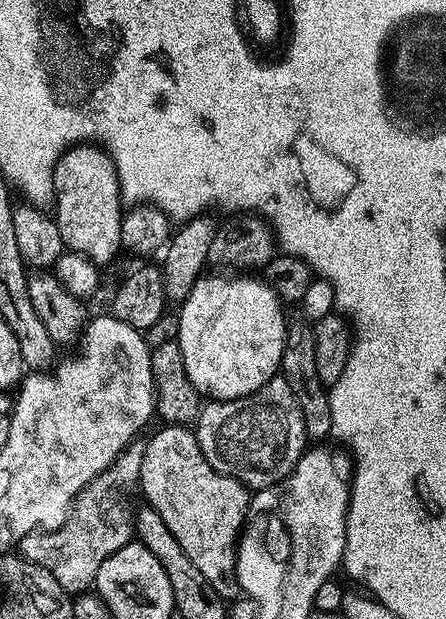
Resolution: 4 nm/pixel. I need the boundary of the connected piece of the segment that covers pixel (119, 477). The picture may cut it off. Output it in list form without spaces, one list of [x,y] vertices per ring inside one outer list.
[[[137,439],[131,441],[123,451],[102,471],[102,475],[94,478],[88,486],[76,496],[76,501],[68,510],[66,523],[57,529],[35,529],[30,535],[26,535],[20,540],[18,546],[19,556],[25,557],[30,563],[38,563],[58,583],[64,588],[64,592],[69,595],[79,595],[89,587],[95,586],[98,567],[118,551],[118,547],[126,547],[137,536],[136,533],[136,509],[132,506],[132,496],[137,496],[140,488],[140,476],[142,475],[142,457],[144,455],[145,442]]]

